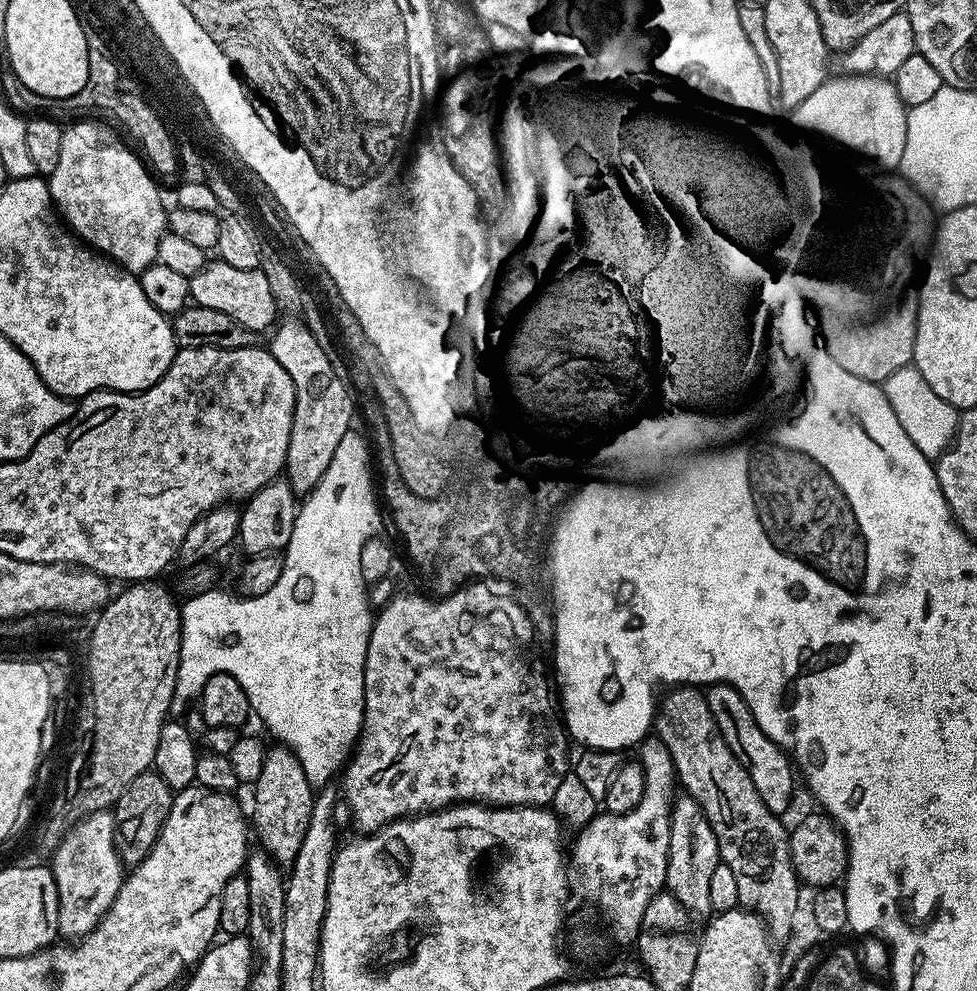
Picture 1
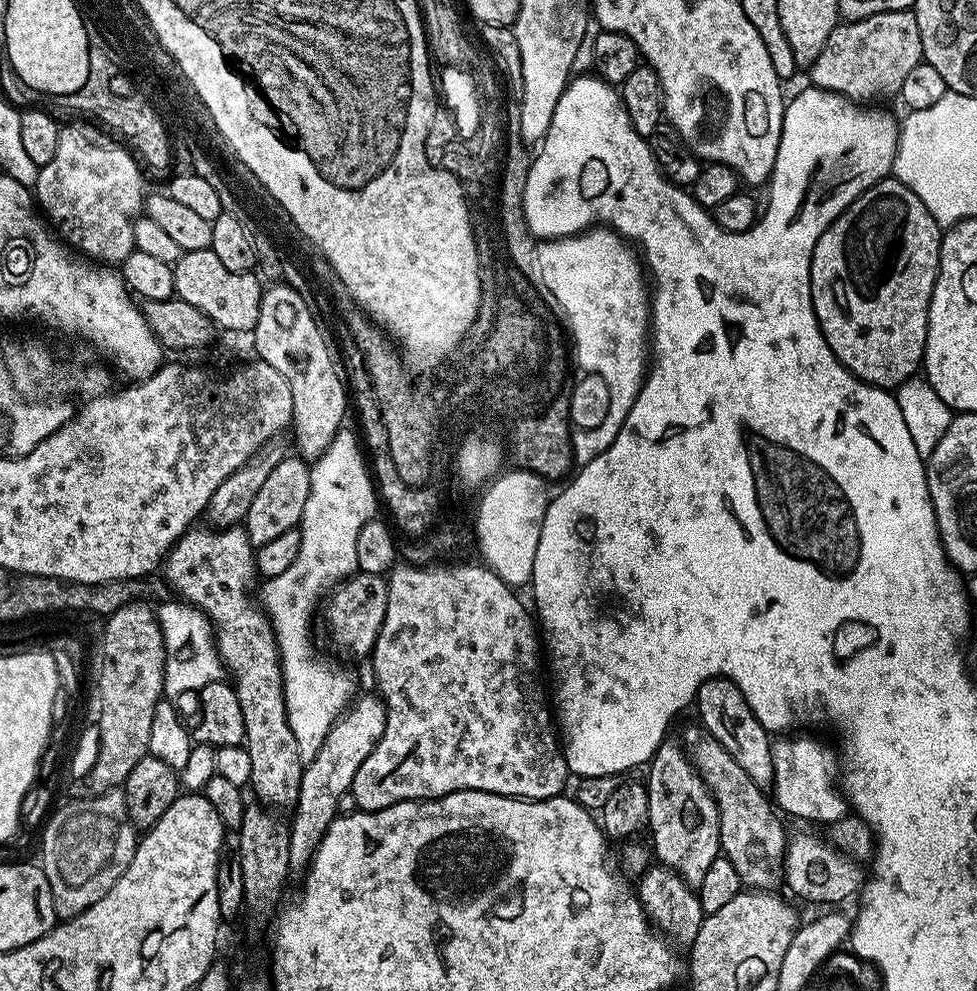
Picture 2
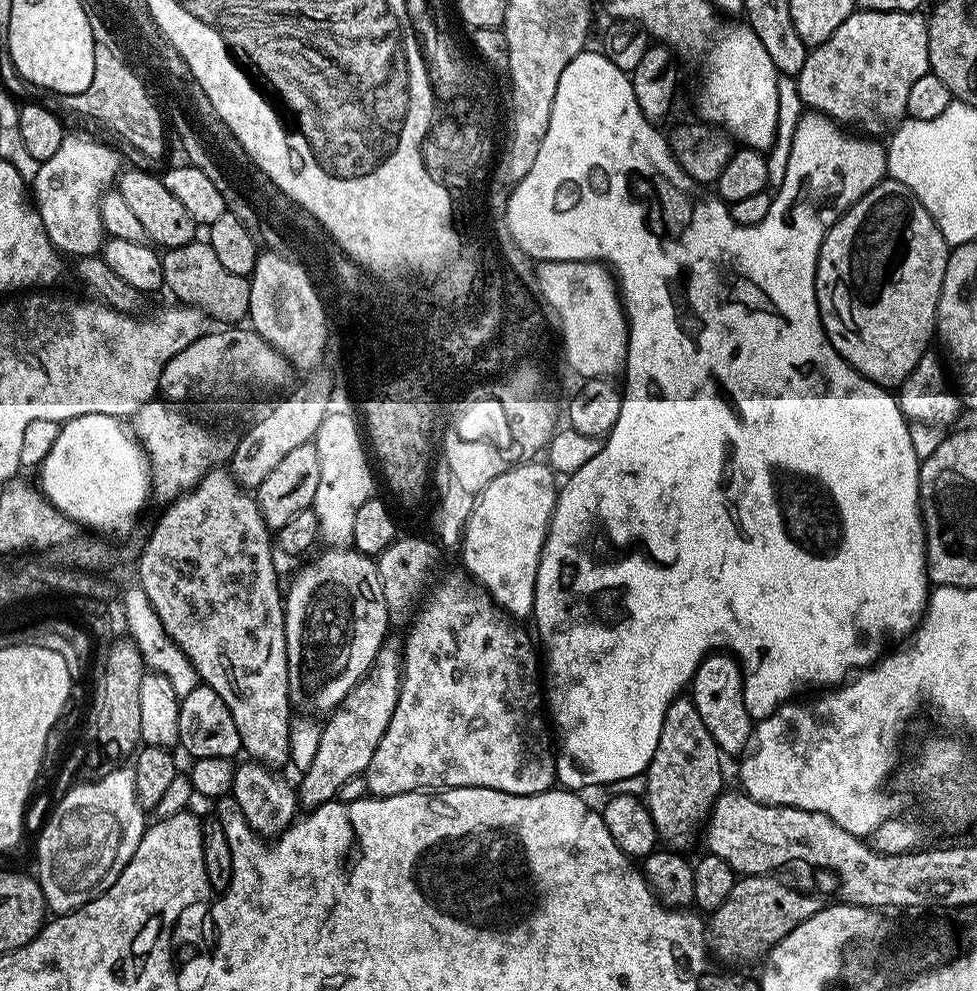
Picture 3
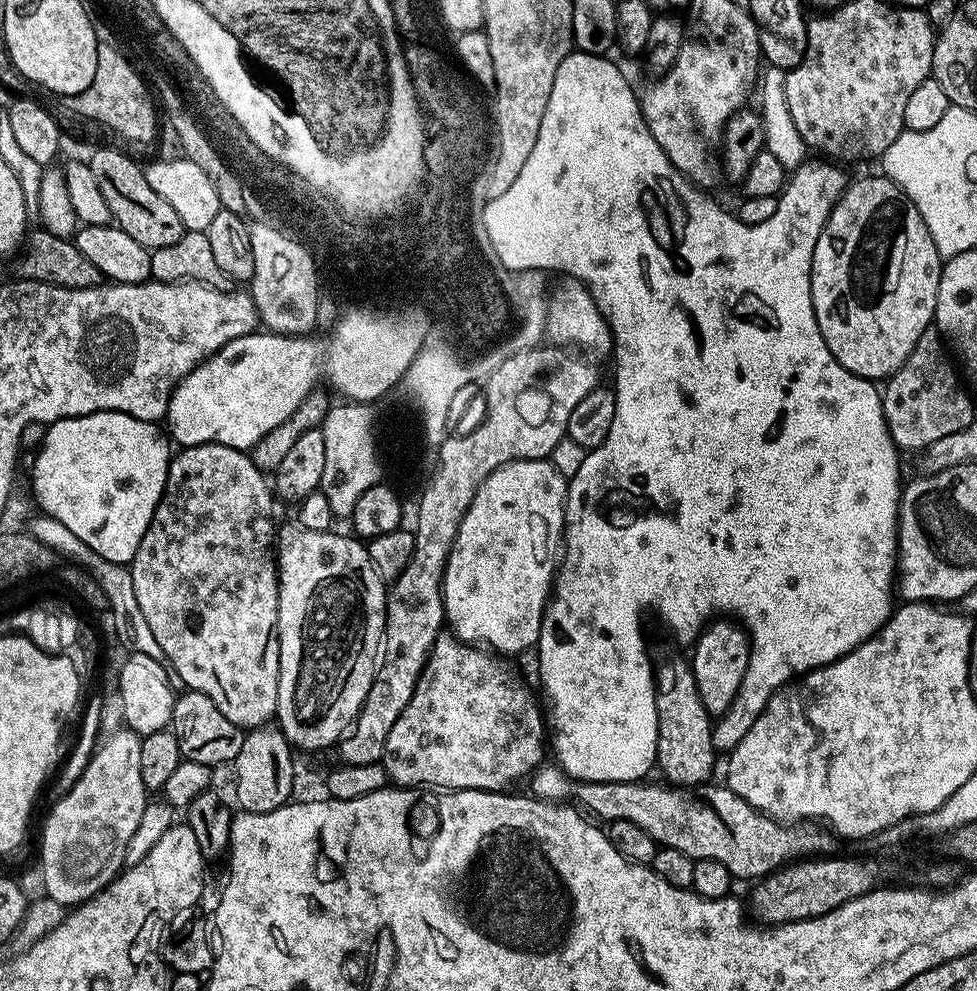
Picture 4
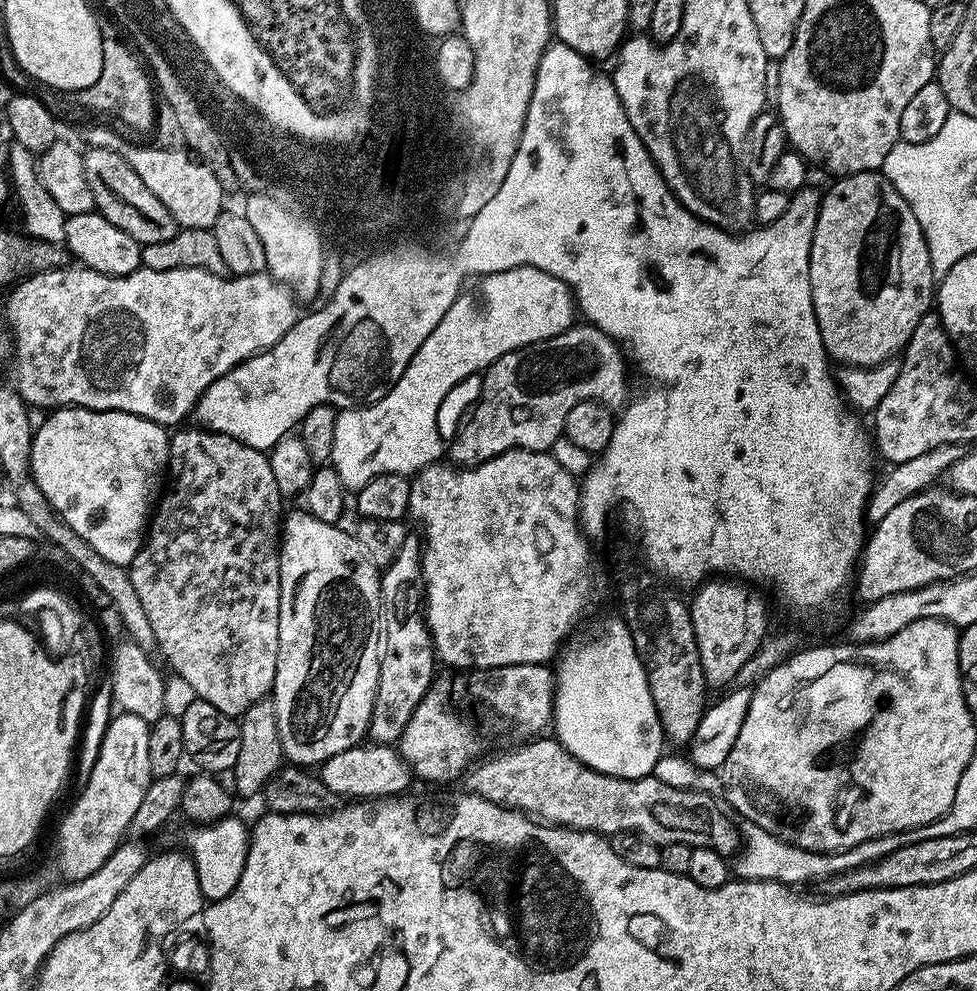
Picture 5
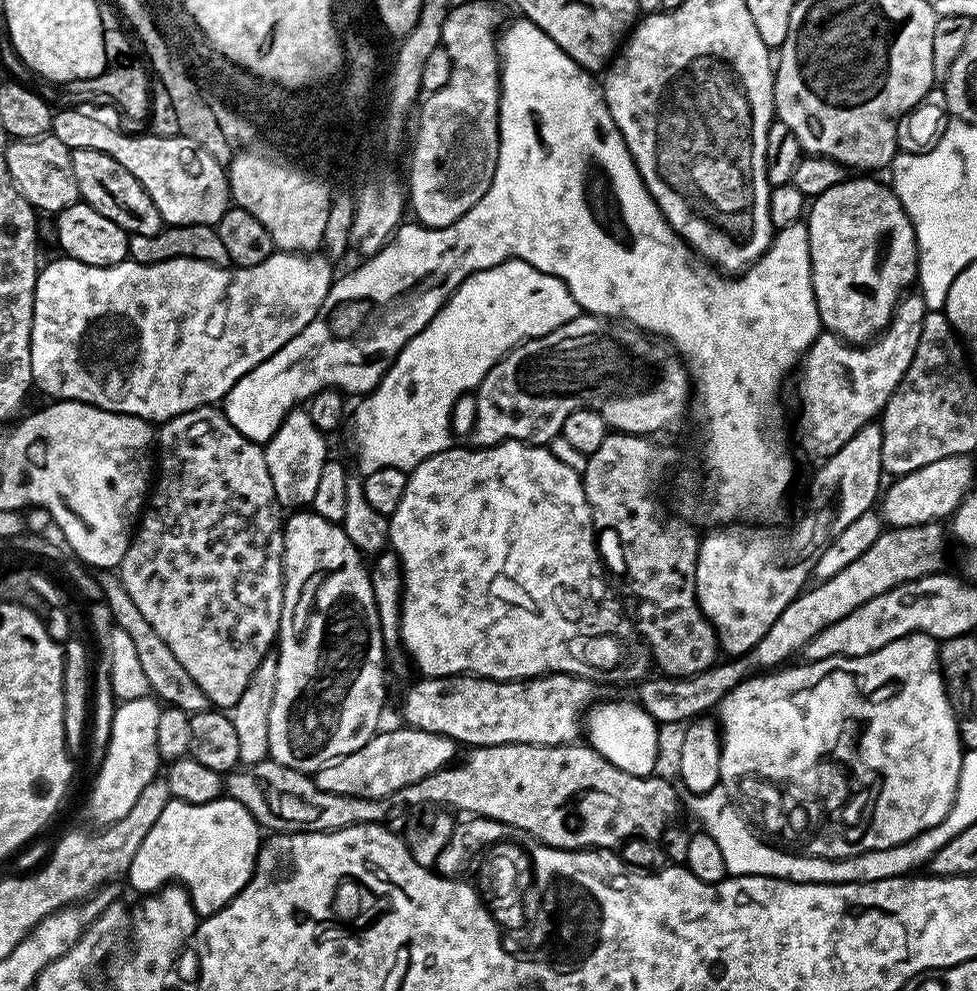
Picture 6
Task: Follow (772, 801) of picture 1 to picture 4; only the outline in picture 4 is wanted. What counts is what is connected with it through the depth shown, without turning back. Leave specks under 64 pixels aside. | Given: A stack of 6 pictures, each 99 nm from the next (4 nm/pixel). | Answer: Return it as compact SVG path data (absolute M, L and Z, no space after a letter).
M728 618L713 619L696 637L690 663L694 670L694 682L698 682L698 694L702 694L702 706L706 706L709 716L723 716L734 698L739 696L740 687L746 678L751 649L748 633L739 623Z

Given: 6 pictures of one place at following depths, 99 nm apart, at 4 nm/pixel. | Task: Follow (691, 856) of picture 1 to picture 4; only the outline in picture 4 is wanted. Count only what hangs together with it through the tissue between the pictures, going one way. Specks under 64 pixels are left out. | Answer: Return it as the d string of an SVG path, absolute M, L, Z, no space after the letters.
M668 656L661 664L657 663L654 668L654 679L656 681L656 713L658 714L658 742L656 743L656 764L664 771L663 779L672 786L703 786L713 779L712 771L716 768L718 753L712 745L712 730L714 727L713 717L709 716L706 706L702 706L702 694L698 694L698 682L694 682L694 670L687 659L680 656Z

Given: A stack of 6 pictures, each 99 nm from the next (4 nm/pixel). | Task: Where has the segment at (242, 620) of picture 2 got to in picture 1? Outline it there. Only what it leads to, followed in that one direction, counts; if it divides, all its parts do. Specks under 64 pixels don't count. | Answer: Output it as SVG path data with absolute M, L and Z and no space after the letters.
M283 746L269 747L264 753L262 762L262 774L258 774L252 792L252 816L250 812L250 824L256 827L256 836L260 839L259 847L268 853L275 864L291 866L294 858L298 858L298 849L302 846L302 837L306 834L310 822L310 810L314 799L314 786L306 778L298 758Z

